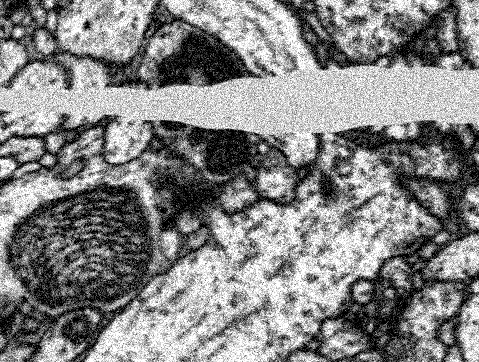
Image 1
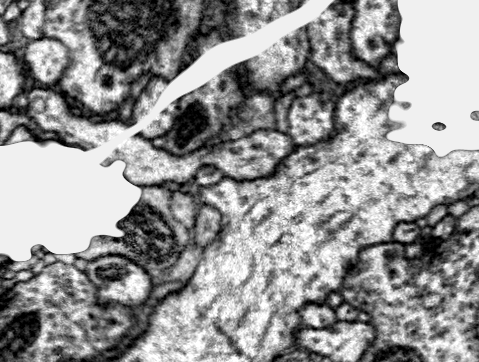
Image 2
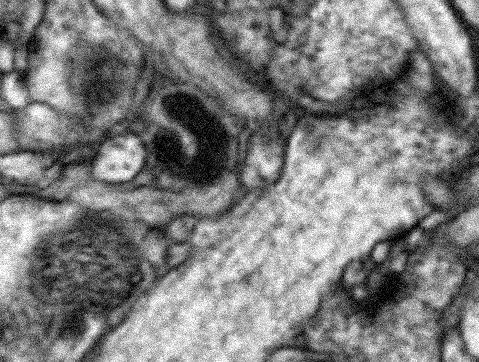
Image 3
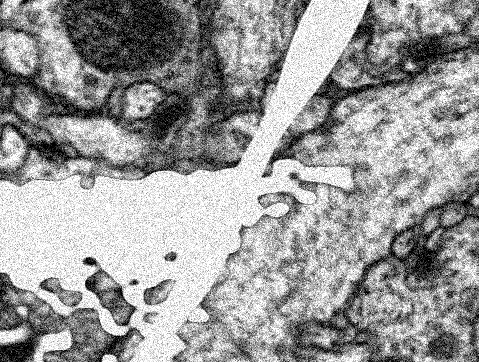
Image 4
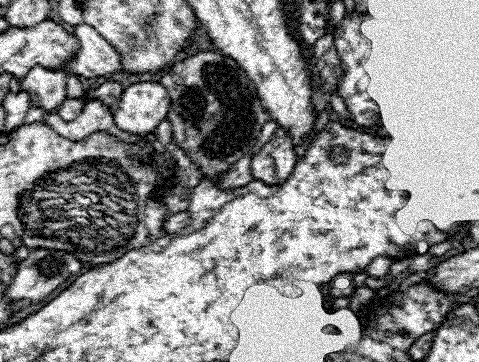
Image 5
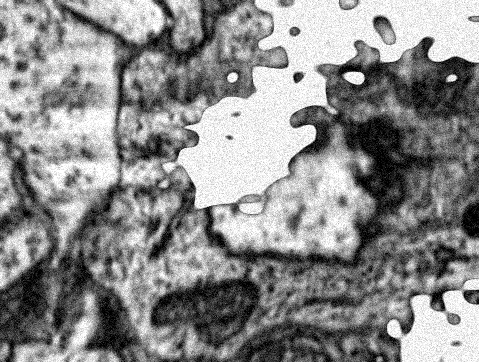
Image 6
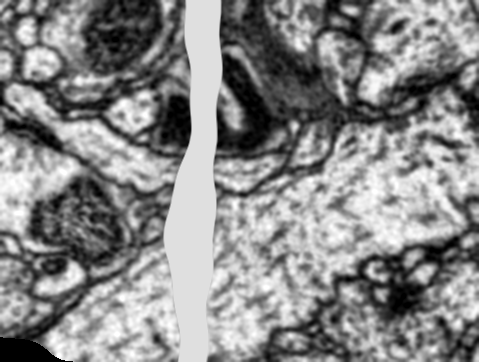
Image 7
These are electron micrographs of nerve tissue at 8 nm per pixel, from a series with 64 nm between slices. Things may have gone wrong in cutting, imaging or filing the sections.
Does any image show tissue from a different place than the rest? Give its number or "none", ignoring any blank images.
6

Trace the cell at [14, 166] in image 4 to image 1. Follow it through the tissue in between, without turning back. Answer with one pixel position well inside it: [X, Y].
[5, 167]

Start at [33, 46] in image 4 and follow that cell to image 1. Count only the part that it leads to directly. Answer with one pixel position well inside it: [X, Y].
[85, 82]

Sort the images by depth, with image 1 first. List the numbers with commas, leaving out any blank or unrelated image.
1, 5, 3, 7, 2, 4

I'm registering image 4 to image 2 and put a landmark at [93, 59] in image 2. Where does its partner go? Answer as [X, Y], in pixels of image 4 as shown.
[74, 59]

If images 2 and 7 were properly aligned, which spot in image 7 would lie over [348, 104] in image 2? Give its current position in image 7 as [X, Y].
[345, 132]

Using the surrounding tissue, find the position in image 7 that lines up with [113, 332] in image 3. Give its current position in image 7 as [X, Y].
[91, 285]

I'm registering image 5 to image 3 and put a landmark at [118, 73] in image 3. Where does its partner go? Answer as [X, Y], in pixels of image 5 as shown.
[169, 30]

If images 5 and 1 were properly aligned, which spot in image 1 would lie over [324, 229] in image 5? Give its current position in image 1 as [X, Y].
[335, 240]

